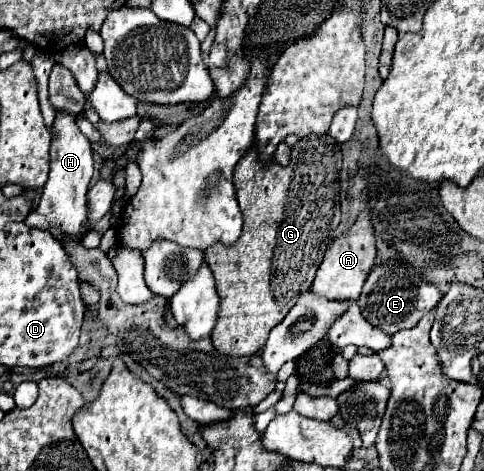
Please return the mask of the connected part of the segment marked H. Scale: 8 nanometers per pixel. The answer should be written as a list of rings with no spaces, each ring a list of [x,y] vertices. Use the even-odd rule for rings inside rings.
[[[58,113],[54,121],[54,133],[56,137],[52,139],[50,147],[50,175],[44,185],[44,193],[40,199],[40,205],[26,217],[26,225],[30,227],[40,227],[40,229],[50,229],[54,233],[54,225],[58,225],[58,237],[82,241],[82,237],[90,231],[88,225],[88,205],[86,205],[86,193],[90,179],[94,175],[94,159],[92,159],[92,149],[90,141],[80,133],[76,125],[76,117],[68,113]]]

